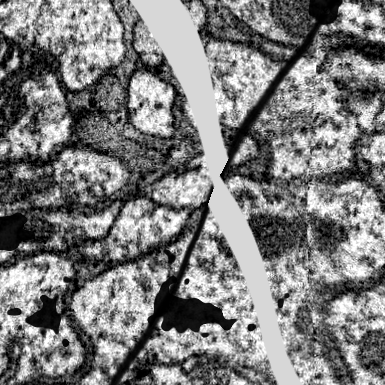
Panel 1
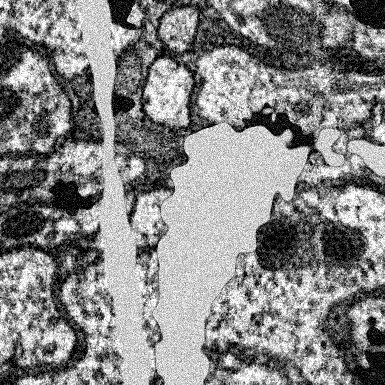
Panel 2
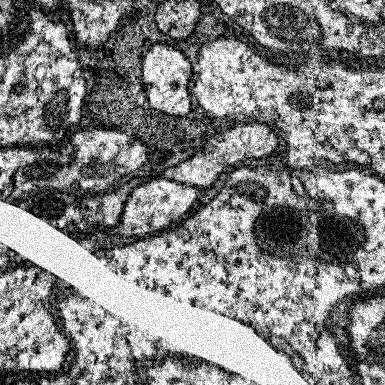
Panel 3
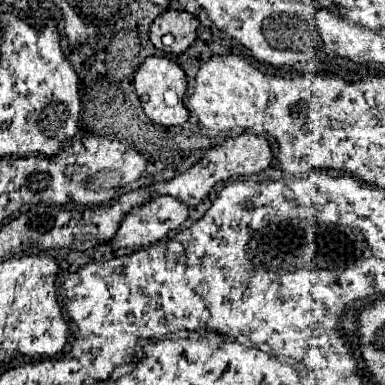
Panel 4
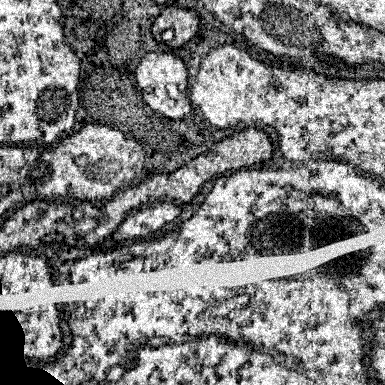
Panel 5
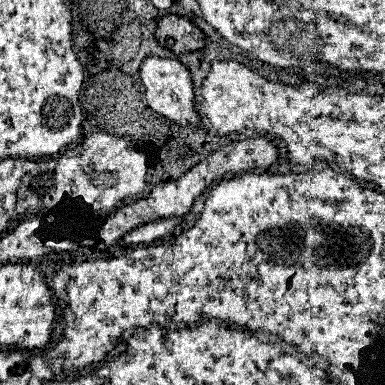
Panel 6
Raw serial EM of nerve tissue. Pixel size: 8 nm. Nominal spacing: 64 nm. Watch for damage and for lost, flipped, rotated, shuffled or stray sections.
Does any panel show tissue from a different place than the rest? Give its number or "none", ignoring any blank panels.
none

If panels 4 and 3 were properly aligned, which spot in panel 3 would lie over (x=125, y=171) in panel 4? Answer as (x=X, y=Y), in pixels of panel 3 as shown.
(x=130, y=161)

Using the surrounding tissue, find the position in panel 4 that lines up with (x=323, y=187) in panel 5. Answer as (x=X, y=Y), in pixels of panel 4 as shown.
(x=325, y=197)

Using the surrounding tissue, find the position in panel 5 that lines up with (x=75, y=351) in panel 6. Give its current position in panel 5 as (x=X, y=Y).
(x=76, y=359)

